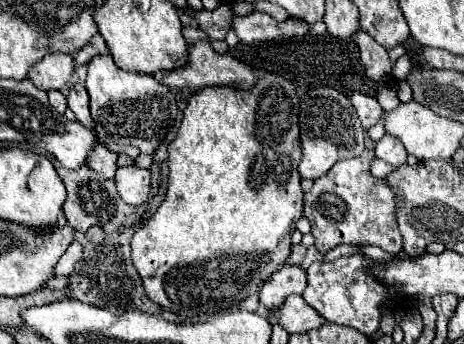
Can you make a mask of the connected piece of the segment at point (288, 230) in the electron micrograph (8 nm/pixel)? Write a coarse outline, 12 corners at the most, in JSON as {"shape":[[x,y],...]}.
{"shape":[[207,86],[131,240],[181,318],[241,304],[303,216],[299,96]]}

